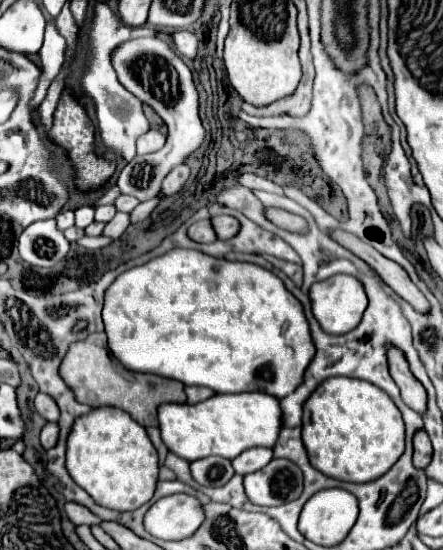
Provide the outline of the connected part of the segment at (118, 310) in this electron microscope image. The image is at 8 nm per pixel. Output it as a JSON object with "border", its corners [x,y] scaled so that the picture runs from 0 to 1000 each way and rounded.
{"border":[[[391,451],[368,465],[278,495],[237,531],[237,604],[255,647],[305,676],[395,687],[418,702],[467,702],[490,713],[582,711],[639,724],[679,695],[711,647],[679,549],[607,491],[567,476],[517,476],[449,455]]]}

